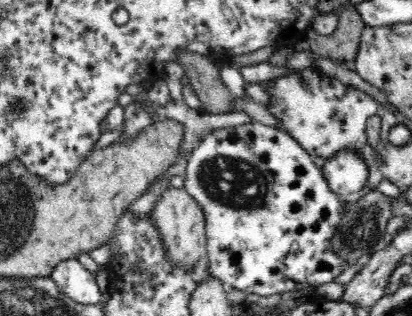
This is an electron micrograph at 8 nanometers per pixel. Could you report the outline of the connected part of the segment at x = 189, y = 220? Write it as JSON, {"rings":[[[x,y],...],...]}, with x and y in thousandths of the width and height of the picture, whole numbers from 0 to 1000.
{"rings":[[[447,595],[400,598],[369,665],[376,712],[393,747],[408,820],[422,842],[464,848],[478,823],[493,823],[502,804],[500,699],[493,661]]]}

